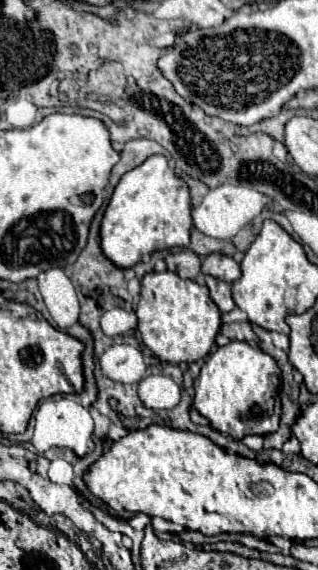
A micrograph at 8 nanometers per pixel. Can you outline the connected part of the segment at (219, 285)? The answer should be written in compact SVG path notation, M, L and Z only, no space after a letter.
M206 276L206 286L210 290L210 298L214 300L214 304L218 306L218 310L222 314L228 314L234 308L234 300L230 296L230 286L222 280L216 280L212 276Z

